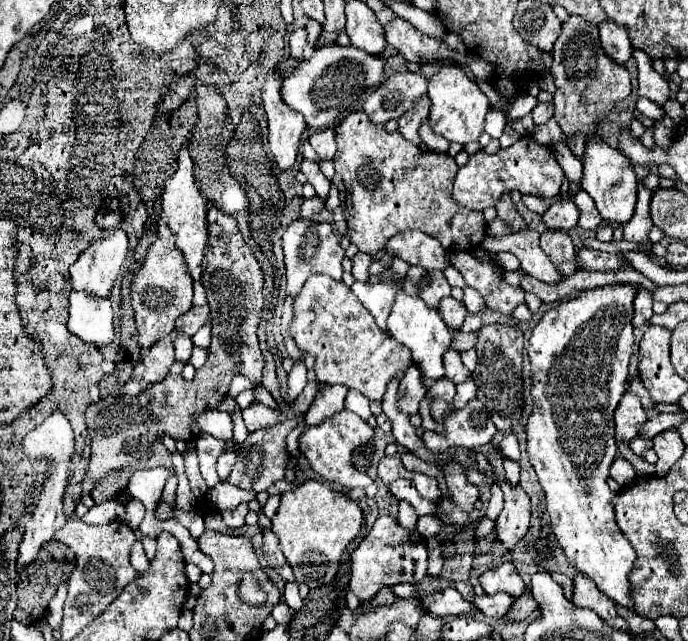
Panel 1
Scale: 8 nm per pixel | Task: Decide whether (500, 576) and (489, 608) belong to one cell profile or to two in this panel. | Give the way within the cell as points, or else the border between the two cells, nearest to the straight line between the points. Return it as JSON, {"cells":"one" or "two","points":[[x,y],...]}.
{"cells":"two","points":[[485,594],[494,595],[500,592],[505,592],[509,595],[512,595],[515,598]]}

